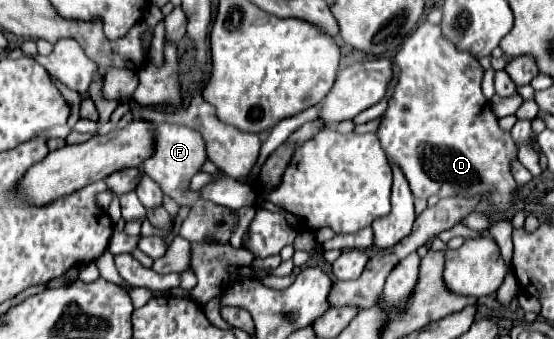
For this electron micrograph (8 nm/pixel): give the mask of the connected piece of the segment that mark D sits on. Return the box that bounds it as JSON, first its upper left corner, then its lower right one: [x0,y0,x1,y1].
[377,20,517,216]

